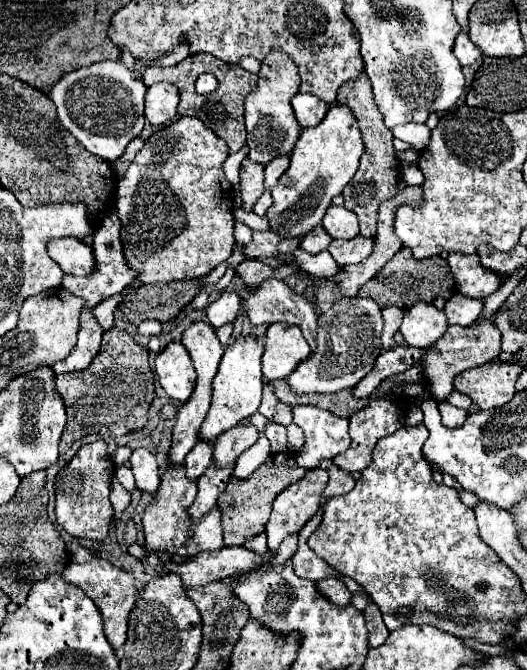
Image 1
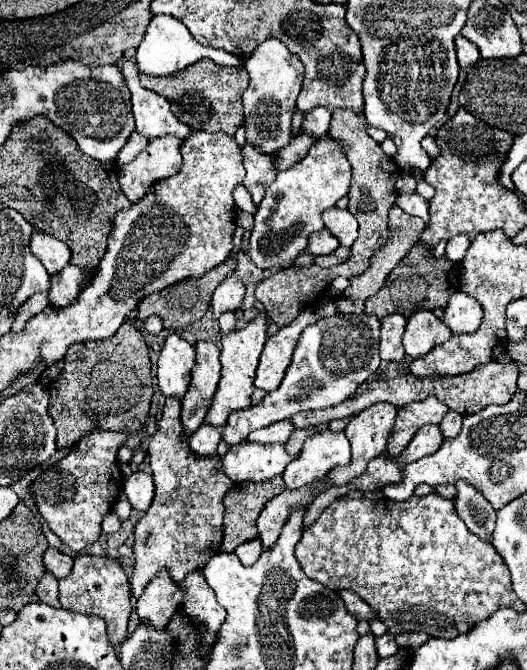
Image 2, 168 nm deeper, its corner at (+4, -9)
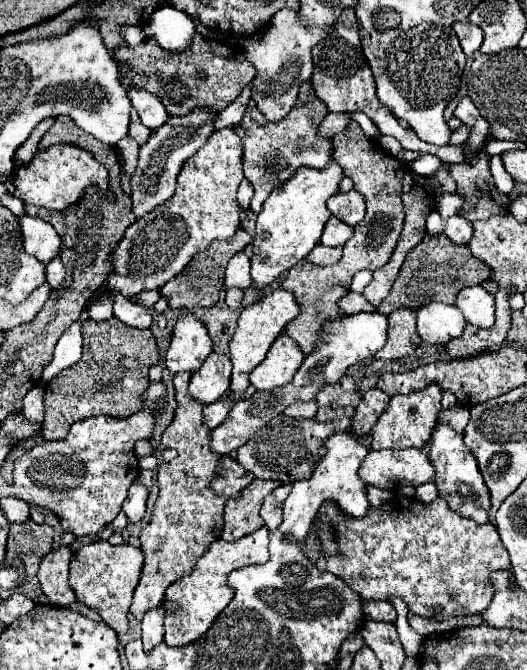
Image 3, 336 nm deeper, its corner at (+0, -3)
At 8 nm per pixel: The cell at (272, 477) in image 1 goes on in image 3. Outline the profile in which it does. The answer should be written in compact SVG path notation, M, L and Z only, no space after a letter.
M254 479L238 499L226 501L224 509L224 529L222 529L222 539L224 541L236 541L264 525L260 517L260 507L262 501L268 493L272 493L280 481L264 481L264 479Z

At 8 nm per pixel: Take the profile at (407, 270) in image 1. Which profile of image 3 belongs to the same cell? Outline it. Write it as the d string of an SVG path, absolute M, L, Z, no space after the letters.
M424 235L420 245L416 245L416 249L412 249L412 253L408 255L408 261L404 261L392 291L380 303L378 311L382 315L390 315L400 307L420 309L424 303L428 305L432 301L456 303L460 289L480 285L488 277L490 277L488 265L484 265L482 261L476 261L466 245L460 245L460 247L452 245L452 241L448 241L448 237L444 235L436 235L436 237Z

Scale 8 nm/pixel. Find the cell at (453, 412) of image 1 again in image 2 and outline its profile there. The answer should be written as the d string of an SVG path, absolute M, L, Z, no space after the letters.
M448 411L440 423L440 431L446 439L456 437L460 433L460 427L462 427L462 415L456 411Z

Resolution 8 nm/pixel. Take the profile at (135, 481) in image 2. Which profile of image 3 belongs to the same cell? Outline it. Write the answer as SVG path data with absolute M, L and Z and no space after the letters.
M138 479L132 487L130 493L122 505L122 511L128 519L128 523L140 523L144 519L144 511L146 511L146 497L148 497L148 489L142 485L142 481Z

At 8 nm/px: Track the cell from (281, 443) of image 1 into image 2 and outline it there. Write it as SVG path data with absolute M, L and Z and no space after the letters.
M278 421L278 423L272 423L268 427L262 427L260 431L252 431L252 435L248 435L246 441L252 441L252 443L286 443L290 433L292 433L294 425L288 423L288 421Z

